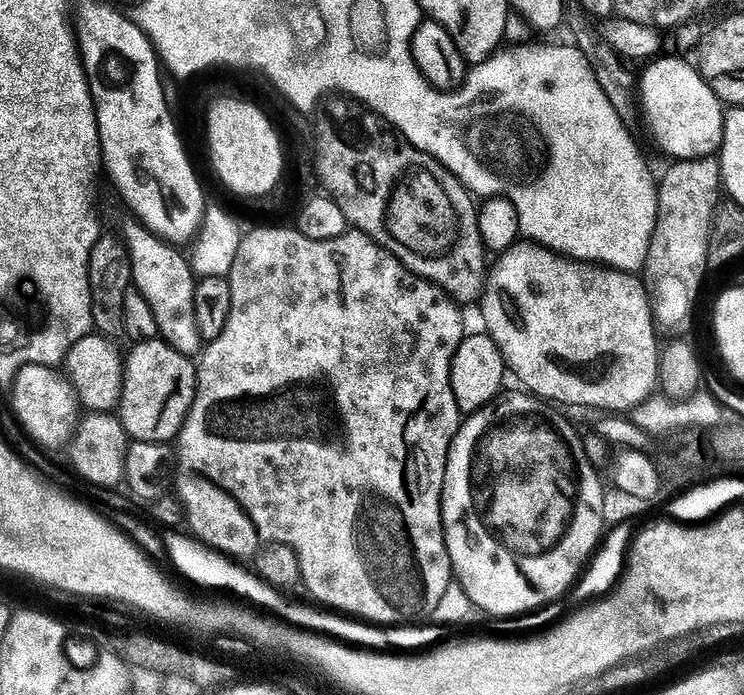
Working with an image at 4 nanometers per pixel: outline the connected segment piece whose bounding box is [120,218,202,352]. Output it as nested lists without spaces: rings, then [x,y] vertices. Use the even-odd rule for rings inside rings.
[[[129,219],[121,226],[120,232],[124,235],[125,242],[128,243],[126,255],[130,259],[133,287],[143,294],[154,311],[160,336],[180,352],[190,350],[194,342],[202,342],[197,334],[197,324],[194,318],[197,281],[191,263],[180,253],[183,251],[177,245],[159,238],[135,219]]]

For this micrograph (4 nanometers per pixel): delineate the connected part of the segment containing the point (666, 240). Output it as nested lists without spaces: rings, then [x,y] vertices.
[[[702,156],[699,160],[676,160],[672,165],[673,168],[658,180],[658,218],[642,269],[644,287],[648,289],[648,298],[652,301],[652,314],[661,329],[682,327],[696,308],[696,299],[700,296],[700,287],[708,272],[714,221],[718,216],[716,203],[722,197],[720,161],[716,156]]]

